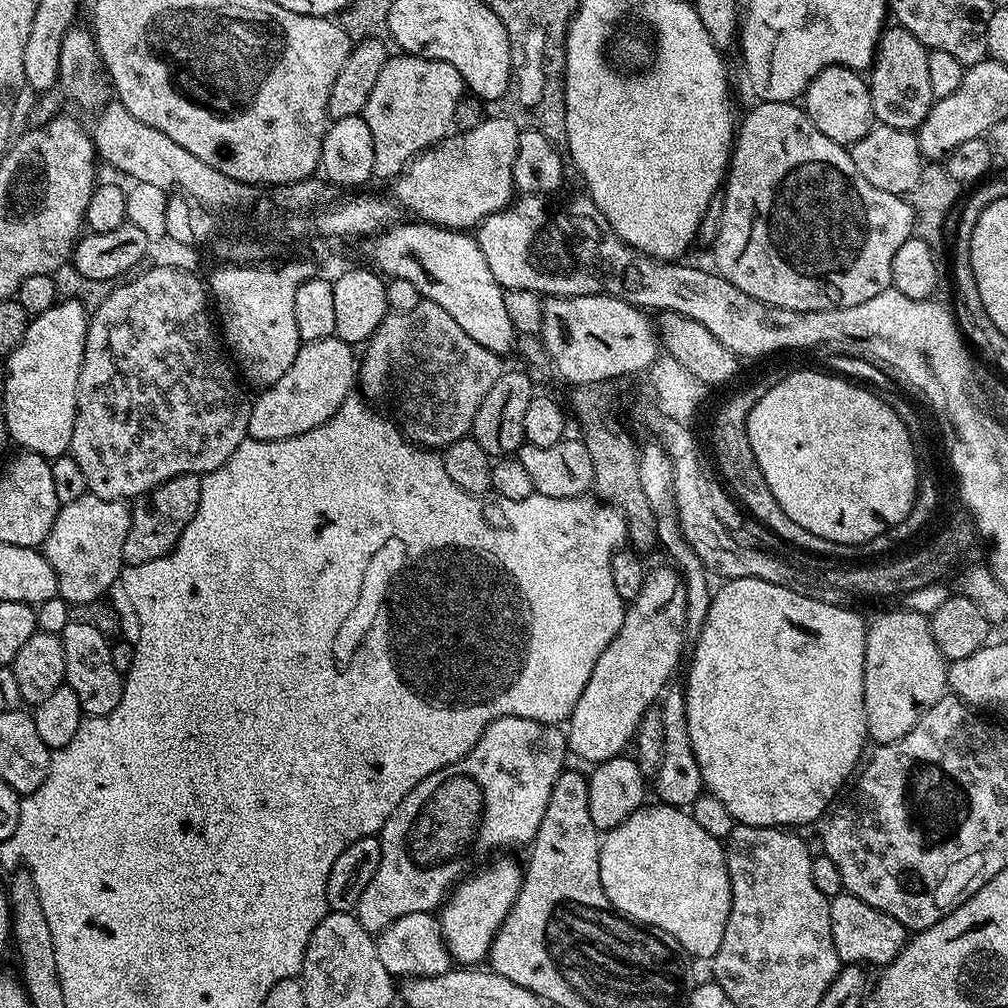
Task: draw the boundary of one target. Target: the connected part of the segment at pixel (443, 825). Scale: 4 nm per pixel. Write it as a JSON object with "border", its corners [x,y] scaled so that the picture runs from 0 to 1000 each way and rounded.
{"border":[[[499,710],[493,714],[484,715],[482,724],[476,729],[476,735],[454,756],[438,762],[431,768],[424,770],[419,776],[415,776],[415,780],[411,780],[411,784],[407,784],[407,788],[403,788],[403,792],[394,800],[387,819],[382,820],[376,826],[377,838],[379,839],[379,855],[375,859],[375,864],[371,867],[371,871],[367,871],[367,879],[363,879],[362,885],[359,886],[359,891],[355,891],[355,899],[351,902],[353,914],[364,925],[376,927],[386,921],[391,915],[395,915],[395,911],[403,911],[403,907],[411,907],[412,905],[432,906],[439,898],[440,894],[444,892],[448,882],[460,872],[465,862],[483,854],[489,848],[487,845],[491,841],[504,843],[507,837],[527,838],[534,827],[534,819],[538,819],[538,808],[542,808],[542,800],[546,796],[546,788],[550,784],[550,776],[557,766],[561,765],[562,758],[560,758],[560,753],[564,752],[564,750],[563,731],[559,721],[530,716],[526,712],[518,712],[517,710]]]}

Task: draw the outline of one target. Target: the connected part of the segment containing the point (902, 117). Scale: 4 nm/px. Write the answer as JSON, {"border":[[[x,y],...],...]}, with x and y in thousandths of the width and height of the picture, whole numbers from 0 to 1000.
{"border":[[[892,26],[878,27],[860,76],[865,113],[872,122],[887,125],[887,129],[904,131],[912,128],[919,113],[923,113],[927,96],[921,72],[922,51],[915,42],[911,42],[911,38],[907,38],[907,34],[903,34],[903,30]]]}

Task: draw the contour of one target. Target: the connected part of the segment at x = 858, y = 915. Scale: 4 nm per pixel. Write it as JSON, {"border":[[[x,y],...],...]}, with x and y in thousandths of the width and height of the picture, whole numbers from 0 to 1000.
{"border":[[[835,884],[821,894],[823,899],[823,927],[827,935],[827,942],[837,956],[873,956],[879,958],[897,941],[903,932],[902,922],[895,919],[883,907],[875,907],[867,899],[859,899],[855,891],[847,891],[847,887]]]}

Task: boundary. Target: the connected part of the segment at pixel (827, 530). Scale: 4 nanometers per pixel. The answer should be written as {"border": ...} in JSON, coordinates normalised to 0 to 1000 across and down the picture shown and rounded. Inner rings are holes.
{"border":[[[786,369],[782,374],[774,375],[766,387],[761,388],[755,397],[744,407],[742,412],[742,434],[744,446],[751,452],[752,465],[760,474],[769,498],[775,502],[777,509],[796,522],[804,530],[813,534],[822,535],[823,538],[833,540],[861,540],[867,534],[881,530],[884,524],[889,524],[893,519],[900,517],[908,500],[910,480],[914,469],[909,462],[909,440],[904,431],[900,429],[895,415],[879,399],[875,399],[870,390],[864,385],[852,385],[833,373],[824,373],[821,369]]]}

